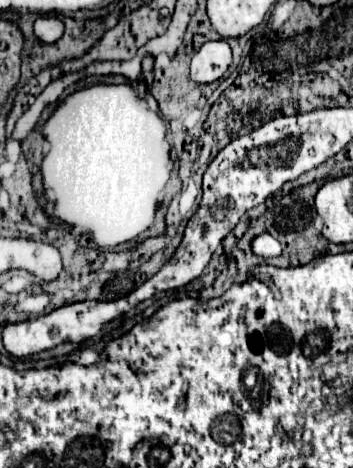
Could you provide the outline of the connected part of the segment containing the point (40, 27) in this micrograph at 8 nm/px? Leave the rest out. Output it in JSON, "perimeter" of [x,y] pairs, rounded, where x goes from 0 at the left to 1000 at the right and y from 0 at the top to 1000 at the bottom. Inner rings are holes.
{"perimeter":[[[108,36],[96,49],[96,75],[113,92],[159,92],[181,71],[181,49],[164,36]]]}

